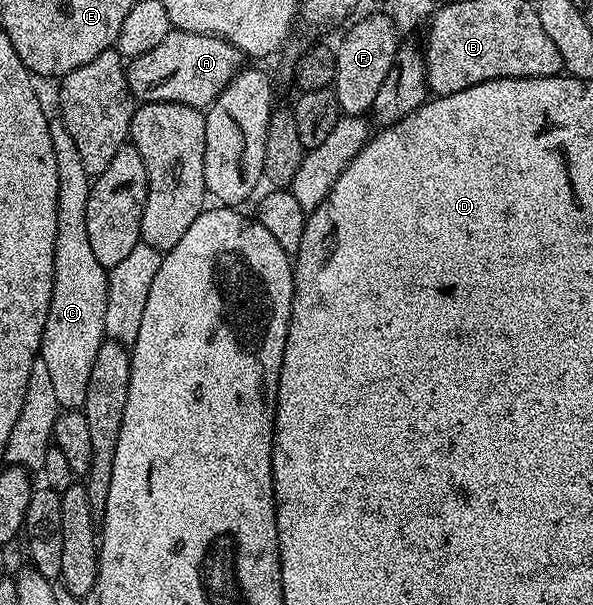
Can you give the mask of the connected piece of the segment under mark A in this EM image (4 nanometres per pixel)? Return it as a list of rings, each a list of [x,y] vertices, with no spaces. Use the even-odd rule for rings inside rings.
[[[173,30],[158,42],[158,46],[154,46],[154,50],[131,57],[126,71],[128,85],[137,101],[146,104],[178,102],[204,110],[215,102],[222,90],[226,90],[241,67],[241,52],[220,36]]]

